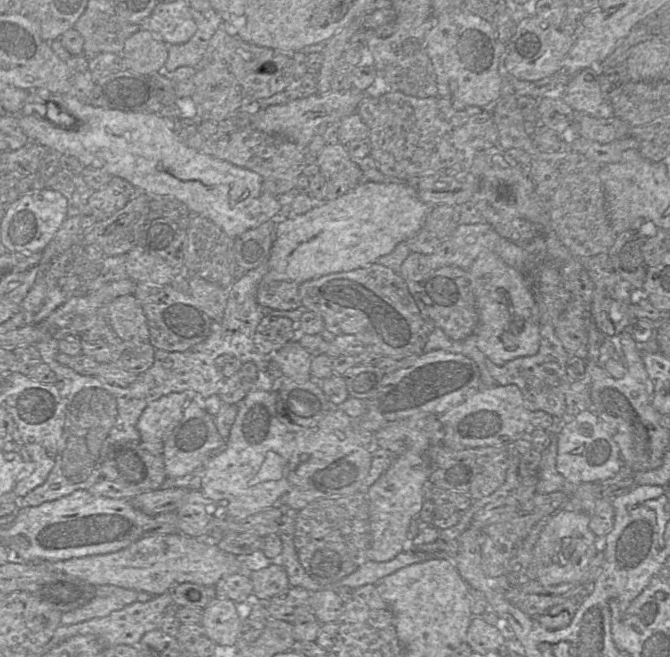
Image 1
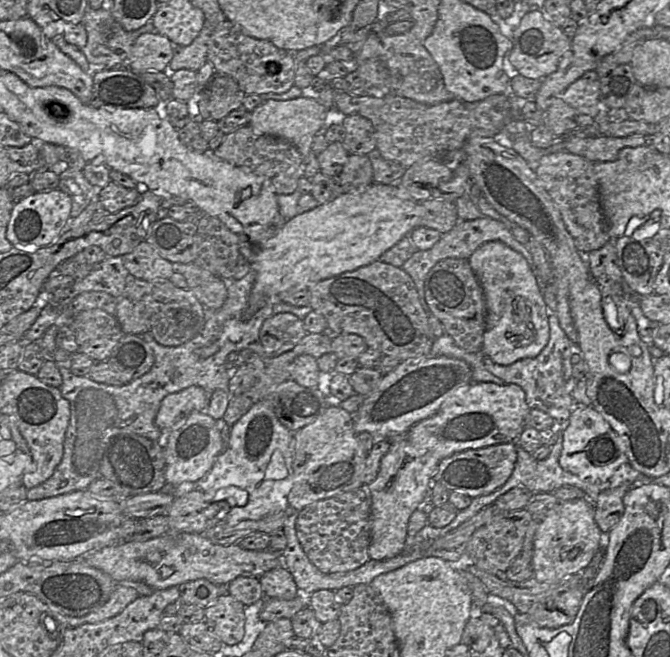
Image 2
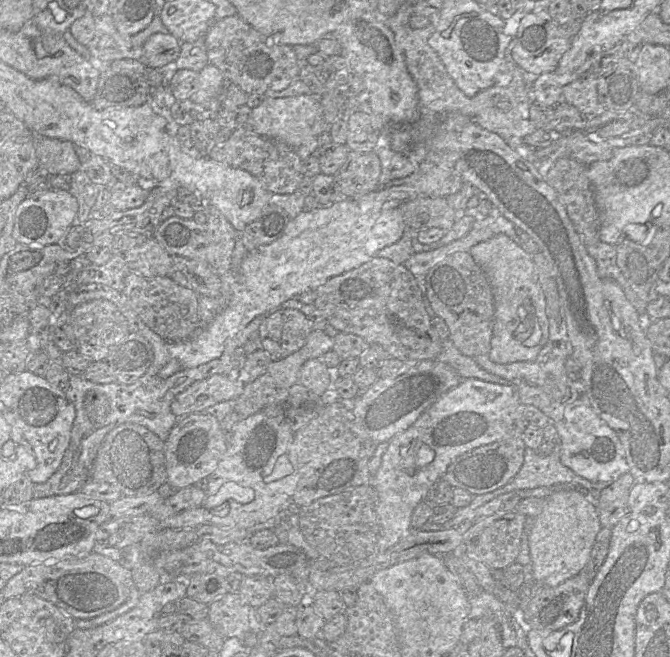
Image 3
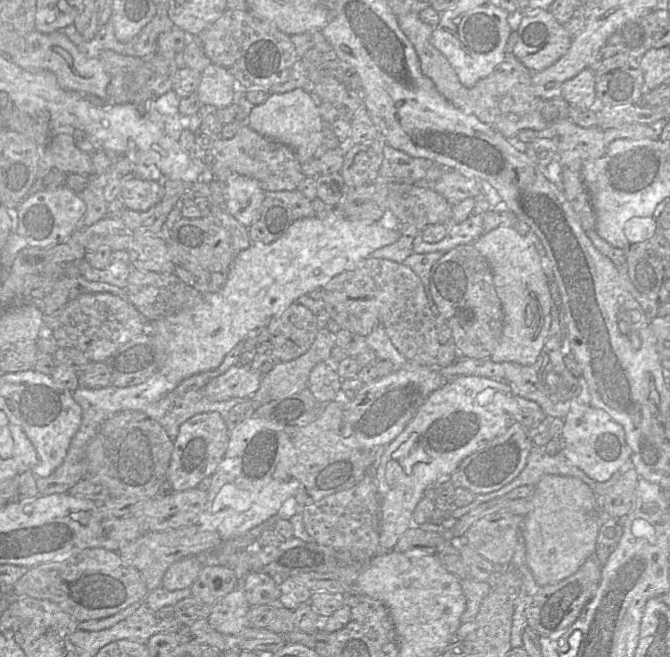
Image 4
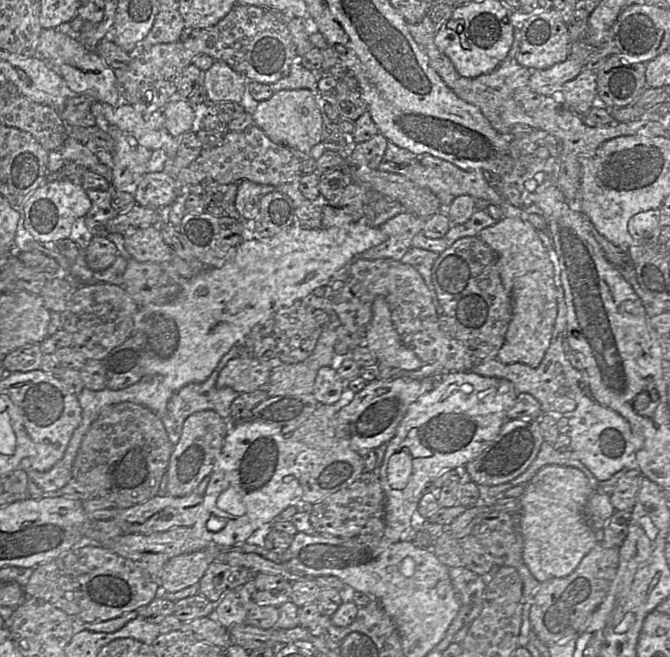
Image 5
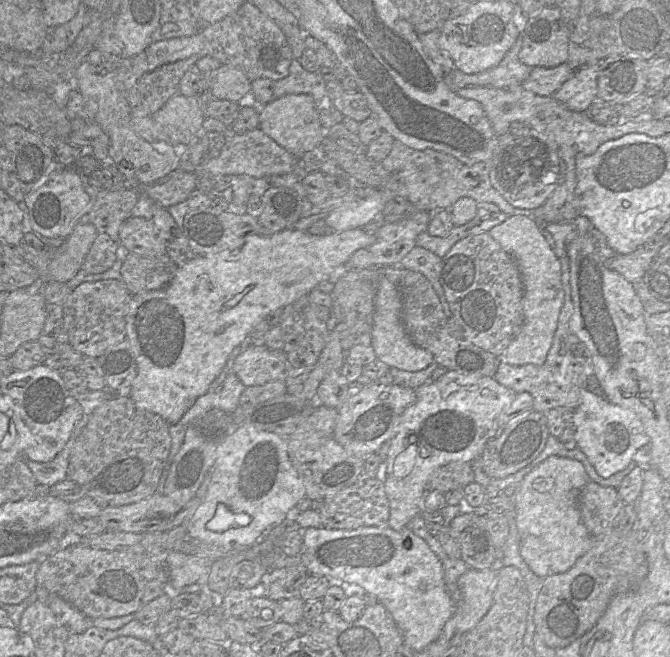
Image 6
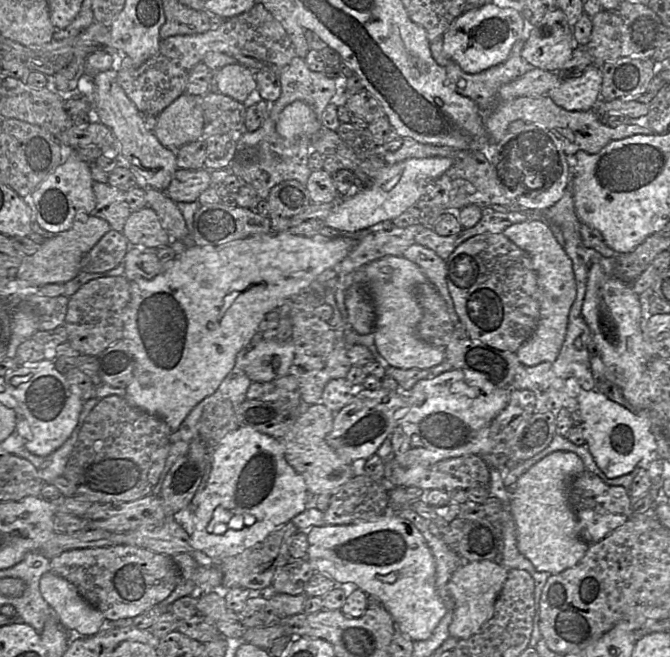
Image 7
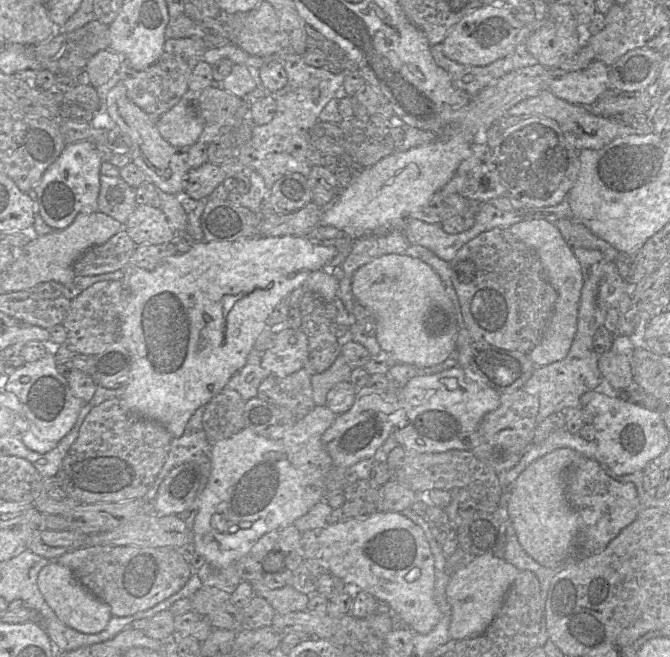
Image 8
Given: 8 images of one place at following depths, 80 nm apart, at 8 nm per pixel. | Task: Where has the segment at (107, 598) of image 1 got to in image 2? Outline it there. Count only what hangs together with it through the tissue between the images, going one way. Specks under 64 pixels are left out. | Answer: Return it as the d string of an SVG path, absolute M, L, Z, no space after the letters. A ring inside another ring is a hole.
M126 582L117 584L109 599L96 611L81 617L68 617L68 627L75 628L83 624L98 623L112 618L139 596L148 596L154 589L144 582Z

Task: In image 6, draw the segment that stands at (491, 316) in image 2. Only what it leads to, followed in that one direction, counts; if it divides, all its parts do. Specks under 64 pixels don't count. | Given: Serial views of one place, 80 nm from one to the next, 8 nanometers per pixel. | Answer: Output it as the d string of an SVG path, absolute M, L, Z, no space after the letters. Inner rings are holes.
M514 215L493 227L489 234L515 258L524 286L523 324L509 346L499 356L500 363L513 366L542 365L553 344L565 298L561 263L543 236L541 226L533 218Z

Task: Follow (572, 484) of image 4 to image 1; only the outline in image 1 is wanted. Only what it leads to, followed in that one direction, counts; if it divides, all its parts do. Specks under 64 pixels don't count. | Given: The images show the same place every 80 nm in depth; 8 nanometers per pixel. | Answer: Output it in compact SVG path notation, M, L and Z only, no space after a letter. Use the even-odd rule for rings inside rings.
M556 511L542 530L535 546L536 581L551 586L580 581L595 556L596 535L589 527L590 516L582 512Z

